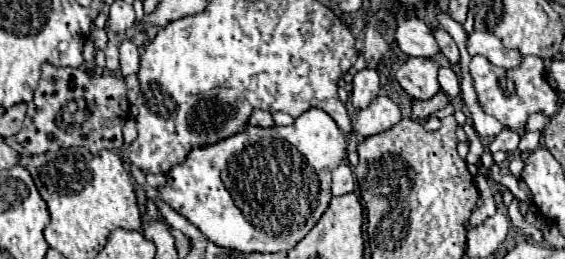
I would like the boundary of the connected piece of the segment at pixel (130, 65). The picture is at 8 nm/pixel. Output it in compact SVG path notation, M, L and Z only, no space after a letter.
M130 40L122 42L122 46L120 46L120 72L122 72L122 76L136 74L138 64L140 64L138 46L134 42L130 42Z

